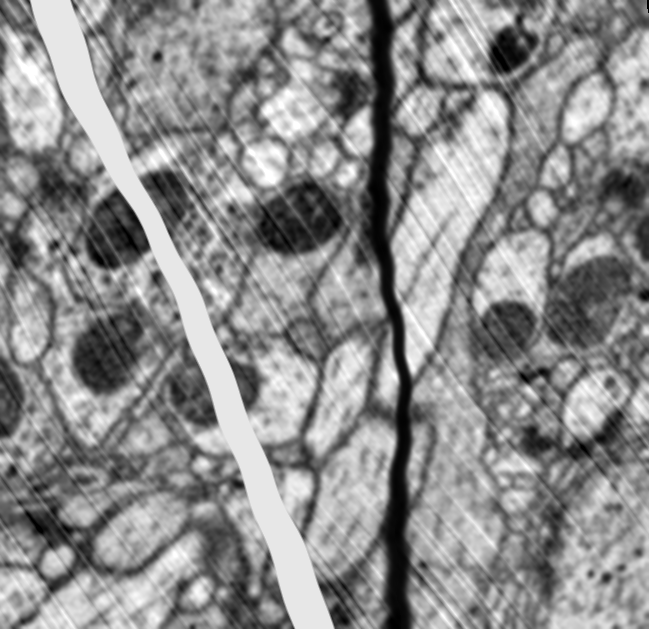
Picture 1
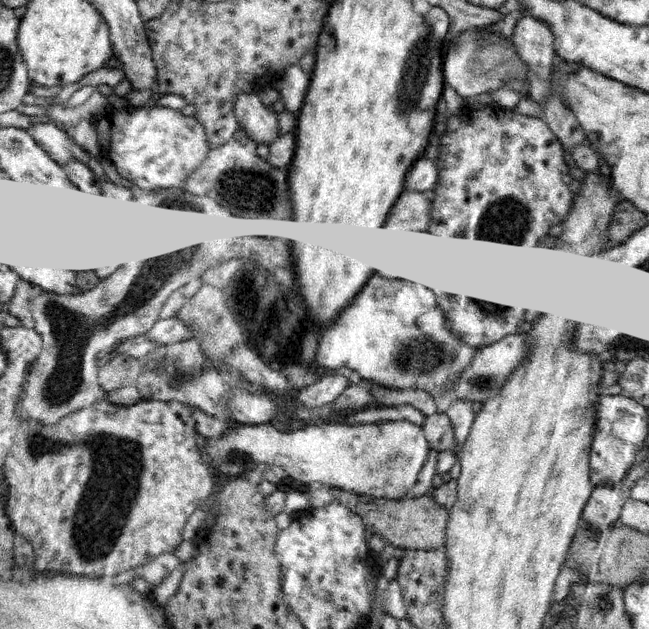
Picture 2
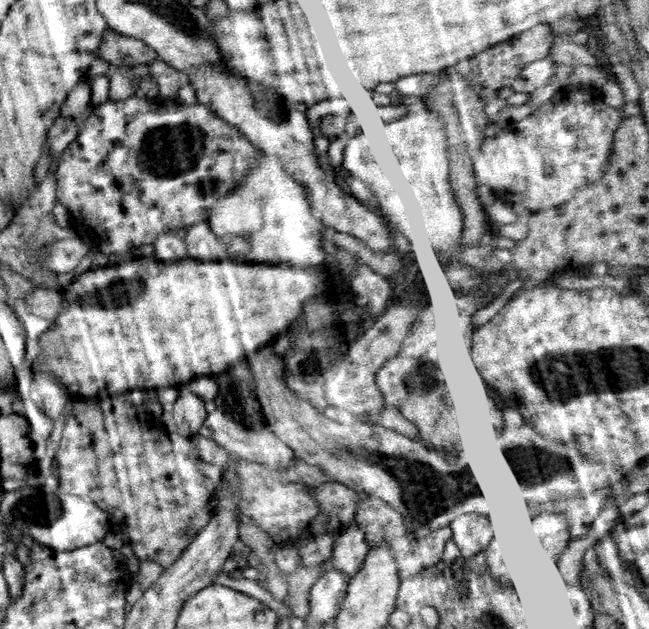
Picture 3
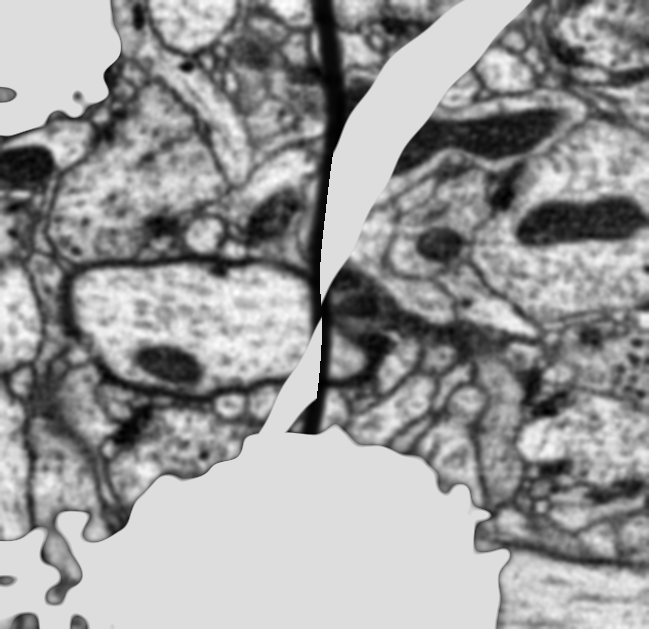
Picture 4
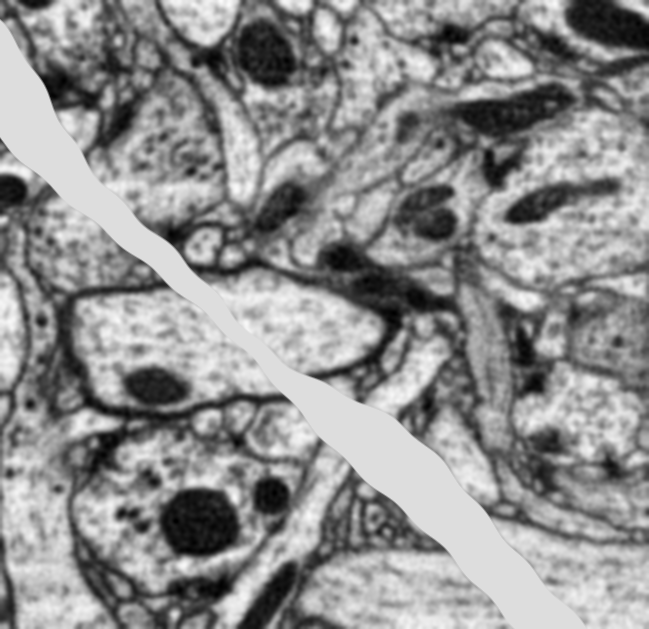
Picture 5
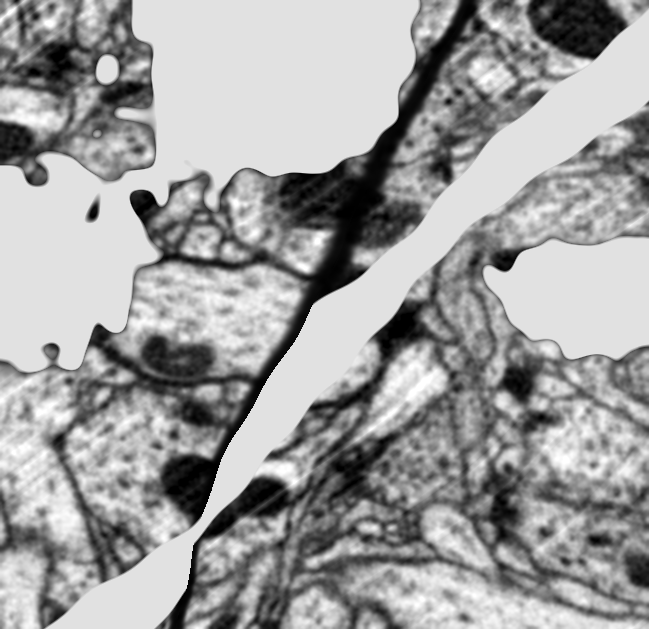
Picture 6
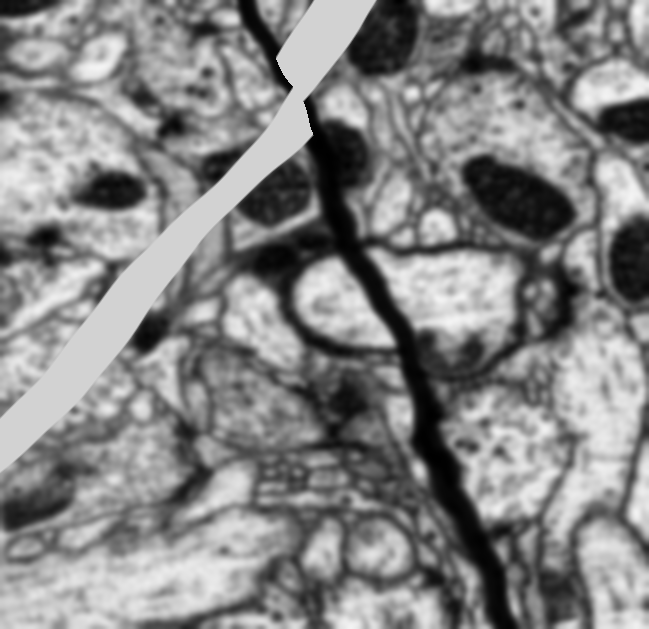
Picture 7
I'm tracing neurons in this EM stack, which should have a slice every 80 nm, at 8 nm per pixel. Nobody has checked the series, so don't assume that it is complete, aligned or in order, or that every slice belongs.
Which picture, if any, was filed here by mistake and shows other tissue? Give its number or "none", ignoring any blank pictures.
1

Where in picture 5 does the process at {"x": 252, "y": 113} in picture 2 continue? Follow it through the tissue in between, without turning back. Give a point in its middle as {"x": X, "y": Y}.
{"x": 199, "y": 248}

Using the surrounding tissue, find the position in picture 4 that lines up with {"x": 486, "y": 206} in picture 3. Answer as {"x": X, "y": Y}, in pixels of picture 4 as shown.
{"x": 520, "y": 405}

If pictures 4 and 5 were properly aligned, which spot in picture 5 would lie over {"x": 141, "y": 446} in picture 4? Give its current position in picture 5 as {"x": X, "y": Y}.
{"x": 109, "y": 476}

